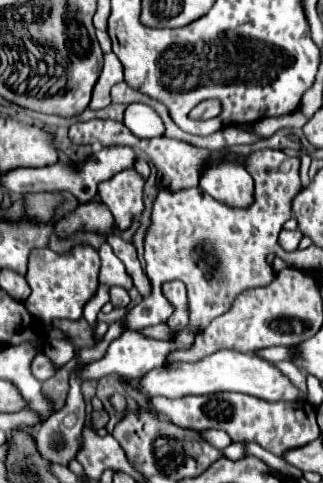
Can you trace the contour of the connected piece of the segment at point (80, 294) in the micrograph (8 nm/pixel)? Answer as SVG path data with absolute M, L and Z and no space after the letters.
M75 247L69 255L61 257L51 249L35 249L29 257L29 271L25 275L31 287L31 295L25 301L27 311L31 311L41 323L51 323L55 319L81 319L85 303L97 293L99 265L99 255L91 247Z

